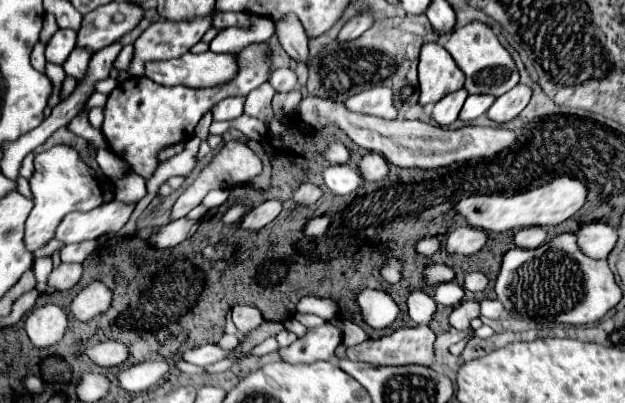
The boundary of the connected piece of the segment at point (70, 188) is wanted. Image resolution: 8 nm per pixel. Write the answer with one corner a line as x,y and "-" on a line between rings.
67,144
53,146
51,150
35,156
35,172
29,184
33,194
33,210
25,222
23,238
29,252
35,252
49,244
55,238
55,228
59,226
59,220
63,220
63,216
67,216
69,212
87,212
113,200
111,180
103,174
95,174
95,170
83,162
81,154

